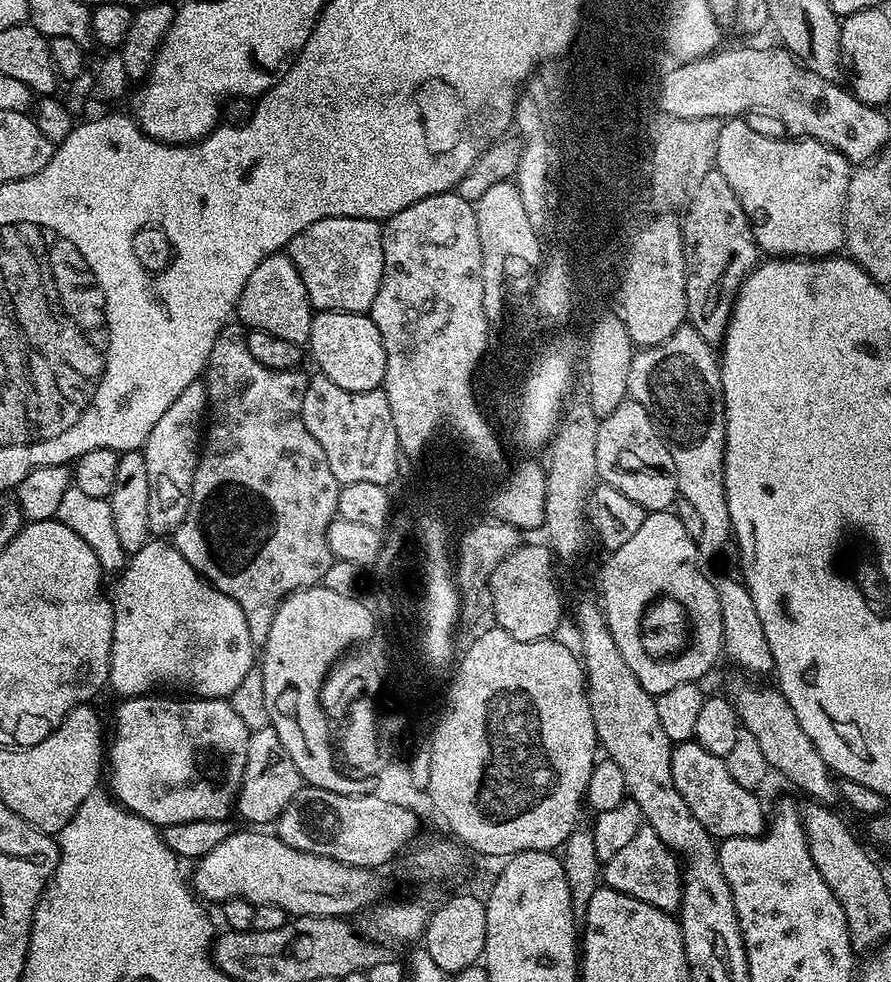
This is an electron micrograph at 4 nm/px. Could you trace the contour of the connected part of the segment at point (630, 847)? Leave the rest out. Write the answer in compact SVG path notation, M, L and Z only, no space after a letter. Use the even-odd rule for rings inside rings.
M647 826L640 827L633 840L619 854L614 854L614 858L606 861L602 868L602 880L607 887L653 904L663 912L675 913L684 893L681 861L675 852L664 845L662 838L658 838L658 834Z

